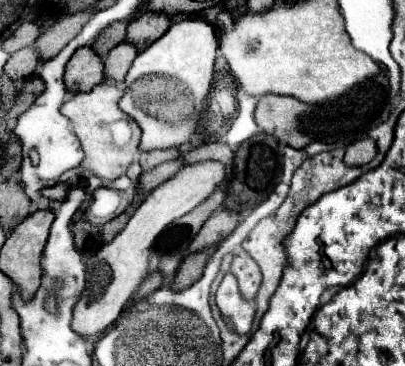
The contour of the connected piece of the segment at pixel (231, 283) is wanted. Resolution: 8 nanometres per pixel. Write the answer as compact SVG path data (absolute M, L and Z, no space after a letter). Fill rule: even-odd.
M225 274L223 282L219 284L217 294L215 294L215 304L219 306L223 316L231 318L231 324L237 330L237 334L249 332L251 322L253 322L253 314L255 314L255 304L241 298L233 274Z

